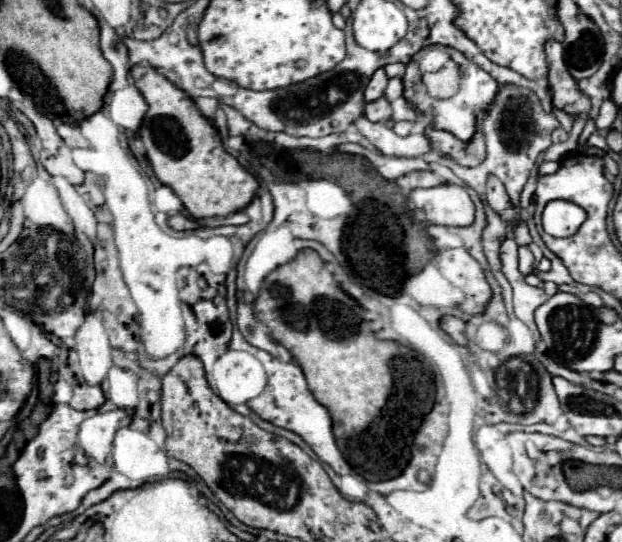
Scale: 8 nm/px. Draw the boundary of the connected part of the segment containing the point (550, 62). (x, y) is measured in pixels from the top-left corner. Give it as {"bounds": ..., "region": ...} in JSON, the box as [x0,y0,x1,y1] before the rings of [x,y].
{"bounds":[545,42,589,114],"region":[[[545,42],[545,56],[547,56],[547,80],[549,80],[549,94],[553,100],[553,108],[559,108],[567,114],[581,114],[589,112],[589,98],[577,90],[577,82],[571,78],[565,60],[563,60],[563,46],[561,42]]]}

